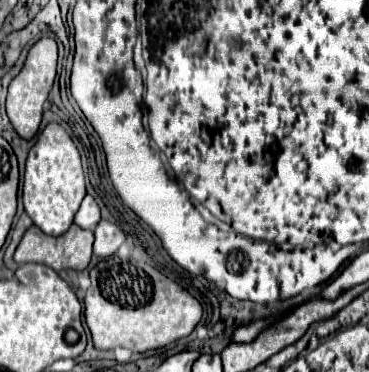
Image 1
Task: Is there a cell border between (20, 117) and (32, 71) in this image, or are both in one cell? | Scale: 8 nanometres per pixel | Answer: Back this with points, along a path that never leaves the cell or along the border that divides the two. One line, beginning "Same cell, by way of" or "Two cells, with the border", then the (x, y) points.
Same cell, by way of (32, 94)

